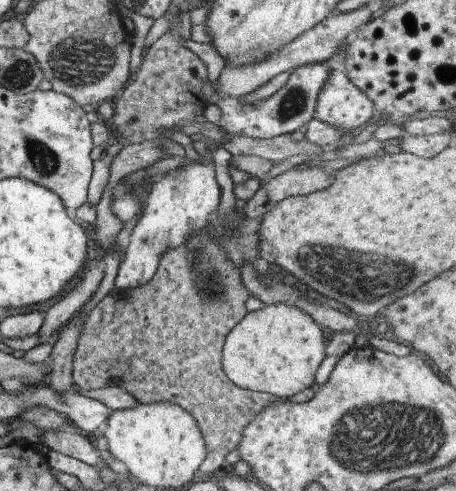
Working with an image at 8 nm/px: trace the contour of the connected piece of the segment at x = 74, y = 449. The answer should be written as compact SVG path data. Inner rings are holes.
M71 423L62 430L44 431L42 440L50 451L71 456L93 467L102 467L109 460L106 449L98 450Z

